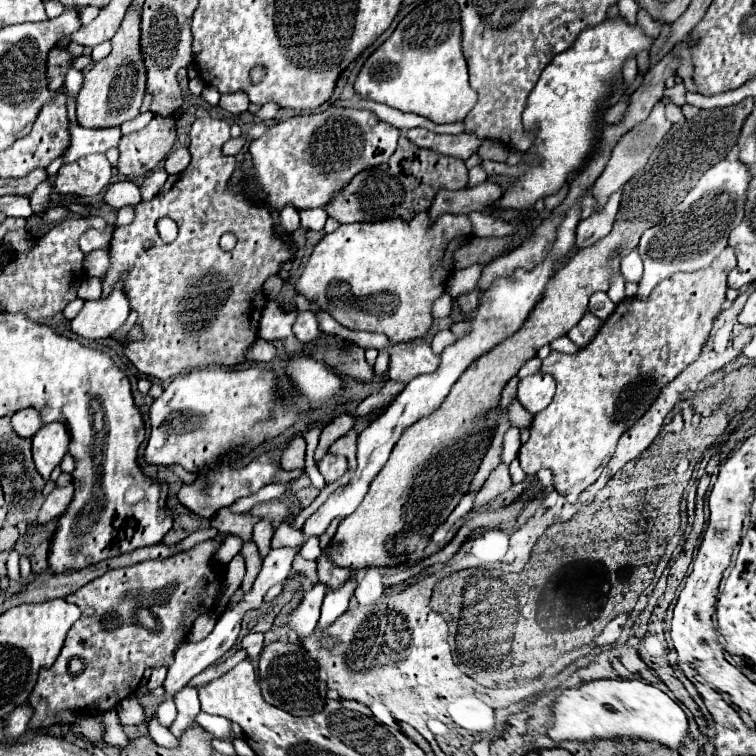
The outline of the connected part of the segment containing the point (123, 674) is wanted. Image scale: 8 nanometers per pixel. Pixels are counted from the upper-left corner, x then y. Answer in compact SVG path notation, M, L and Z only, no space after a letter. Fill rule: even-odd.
M208 540L164 560L144 560L126 568L108 570L66 596L68 602L82 610L82 616L70 628L52 668L40 670L30 694L30 706L34 708L30 728L52 726L56 712L62 708L108 712L114 710L120 700L132 696L144 670L162 666L186 638L196 616L214 610L214 596L222 586L220 572L212 568L212 556L218 548L220 542ZM152 604L158 606L158 630L148 630L136 622L136 612ZM72 658L80 658L84 664L76 674L68 668Z

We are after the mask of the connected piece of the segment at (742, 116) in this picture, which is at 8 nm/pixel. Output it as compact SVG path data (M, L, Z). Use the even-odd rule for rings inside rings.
M744 98L736 106L700 110L692 120L672 126L650 162L626 182L624 200L612 232L596 244L578 250L570 262L556 272L544 300L532 310L528 324L524 324L516 336L510 336L504 344L498 344L492 352L480 356L480 360L474 360L452 386L444 402L430 416L416 420L402 432L386 466L370 482L370 490L362 504L340 522L326 550L330 562L348 570L400 566L422 540L434 534L468 490L472 476L490 446L492 436L484 436L484 428L480 428L480 412L500 402L504 384L516 376L526 360L536 356L540 346L564 336L580 322L588 308L590 294L608 290L610 272L616 270L622 256L638 246L642 232L664 220L696 180L700 180L702 172L728 154L752 108L754 98Z

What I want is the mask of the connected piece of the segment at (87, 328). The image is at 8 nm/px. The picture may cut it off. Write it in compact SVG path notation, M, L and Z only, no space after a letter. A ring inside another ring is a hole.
M122 272L106 298L88 300L84 304L80 314L70 322L72 332L90 340L100 340L114 336L126 324L130 314L130 302L124 296L124 278L126 274Z

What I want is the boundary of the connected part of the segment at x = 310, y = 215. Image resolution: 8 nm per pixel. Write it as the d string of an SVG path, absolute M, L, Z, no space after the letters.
M312 210L312 212L300 212L302 228L306 230L322 230L328 214L324 210Z

